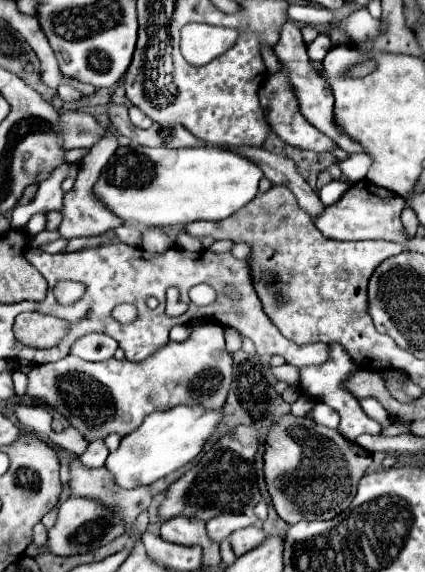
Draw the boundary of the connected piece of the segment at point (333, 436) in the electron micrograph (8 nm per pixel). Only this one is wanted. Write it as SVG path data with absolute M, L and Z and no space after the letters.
M291 413L279 417L265 439L263 471L267 491L271 495L277 515L289 525L301 519L333 519L355 497L359 479L371 465L371 453L353 441L341 437L339 431L317 425L309 417L295 417Z

